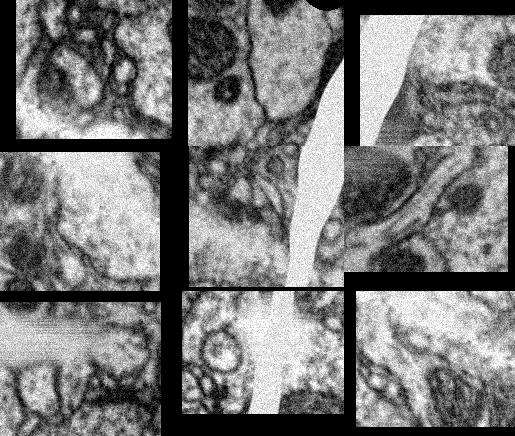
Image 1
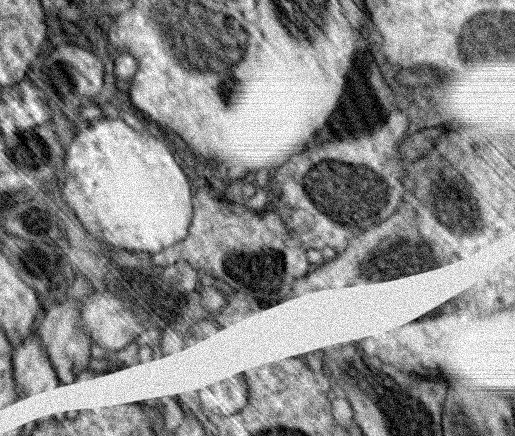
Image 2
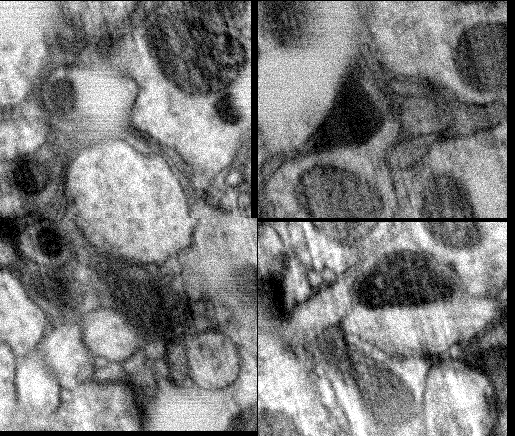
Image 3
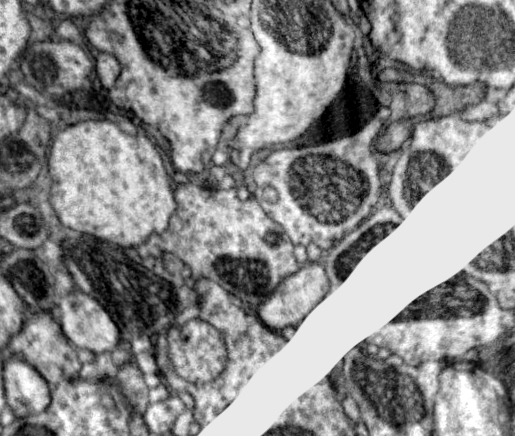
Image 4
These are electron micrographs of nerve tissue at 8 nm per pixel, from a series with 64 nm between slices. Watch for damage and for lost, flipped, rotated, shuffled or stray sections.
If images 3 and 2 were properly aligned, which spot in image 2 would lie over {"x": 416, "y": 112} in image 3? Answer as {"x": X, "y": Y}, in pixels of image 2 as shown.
{"x": 422, "y": 105}

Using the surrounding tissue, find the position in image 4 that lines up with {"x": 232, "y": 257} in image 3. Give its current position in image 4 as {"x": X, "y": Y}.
{"x": 212, "y": 244}

